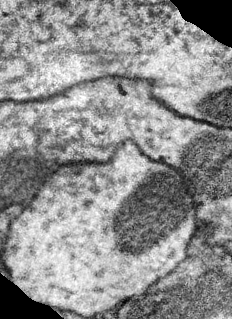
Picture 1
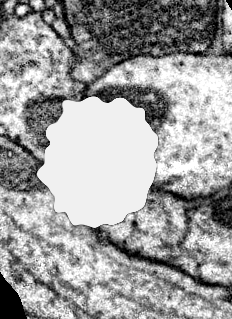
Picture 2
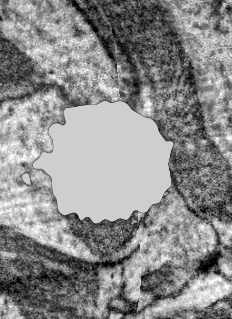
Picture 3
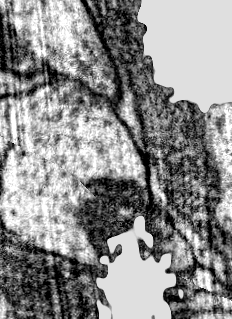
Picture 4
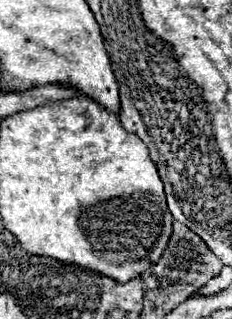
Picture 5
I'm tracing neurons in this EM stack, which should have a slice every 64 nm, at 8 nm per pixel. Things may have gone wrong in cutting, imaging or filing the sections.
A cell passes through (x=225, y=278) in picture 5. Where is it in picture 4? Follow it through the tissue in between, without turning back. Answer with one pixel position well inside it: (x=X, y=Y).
(x=205, y=300)

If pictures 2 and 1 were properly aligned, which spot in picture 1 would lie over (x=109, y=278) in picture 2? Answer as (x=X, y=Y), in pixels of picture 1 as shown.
(x=86, y=59)

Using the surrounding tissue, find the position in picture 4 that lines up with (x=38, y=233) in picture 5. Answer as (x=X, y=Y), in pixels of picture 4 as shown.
(x=38, y=230)

